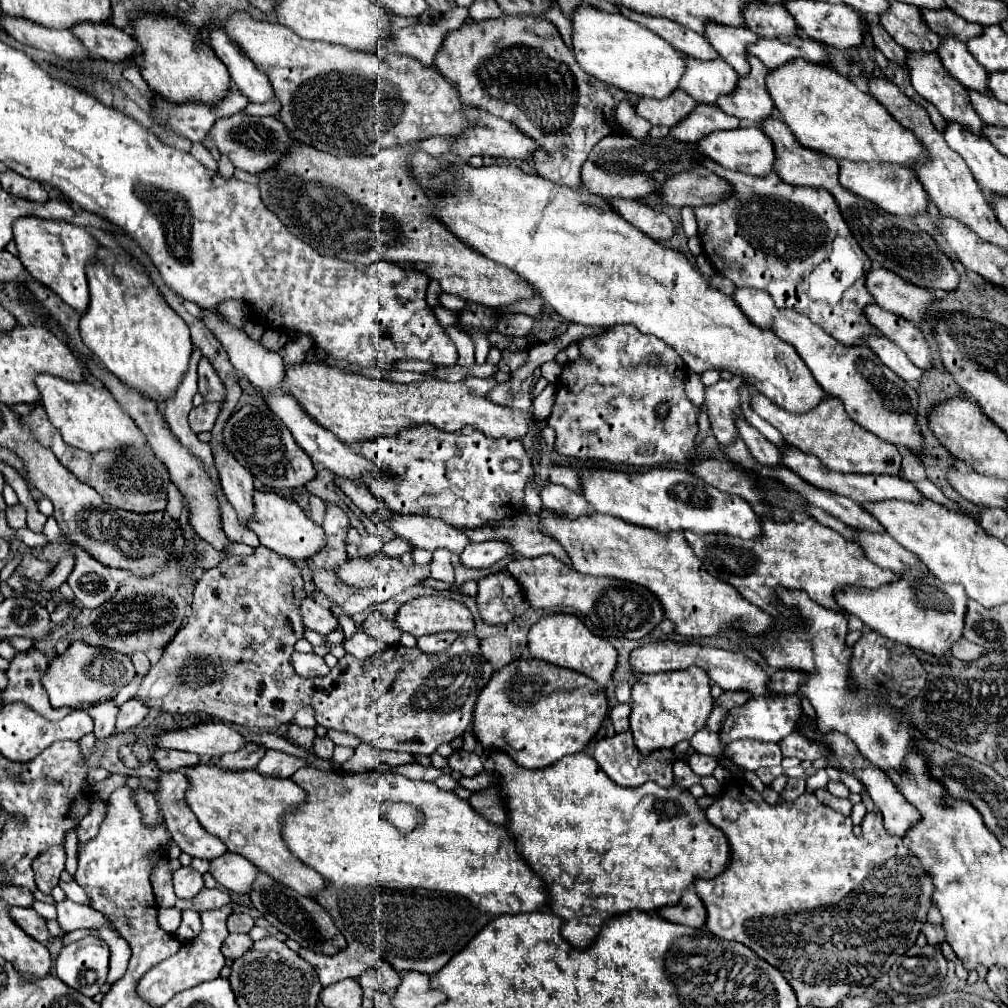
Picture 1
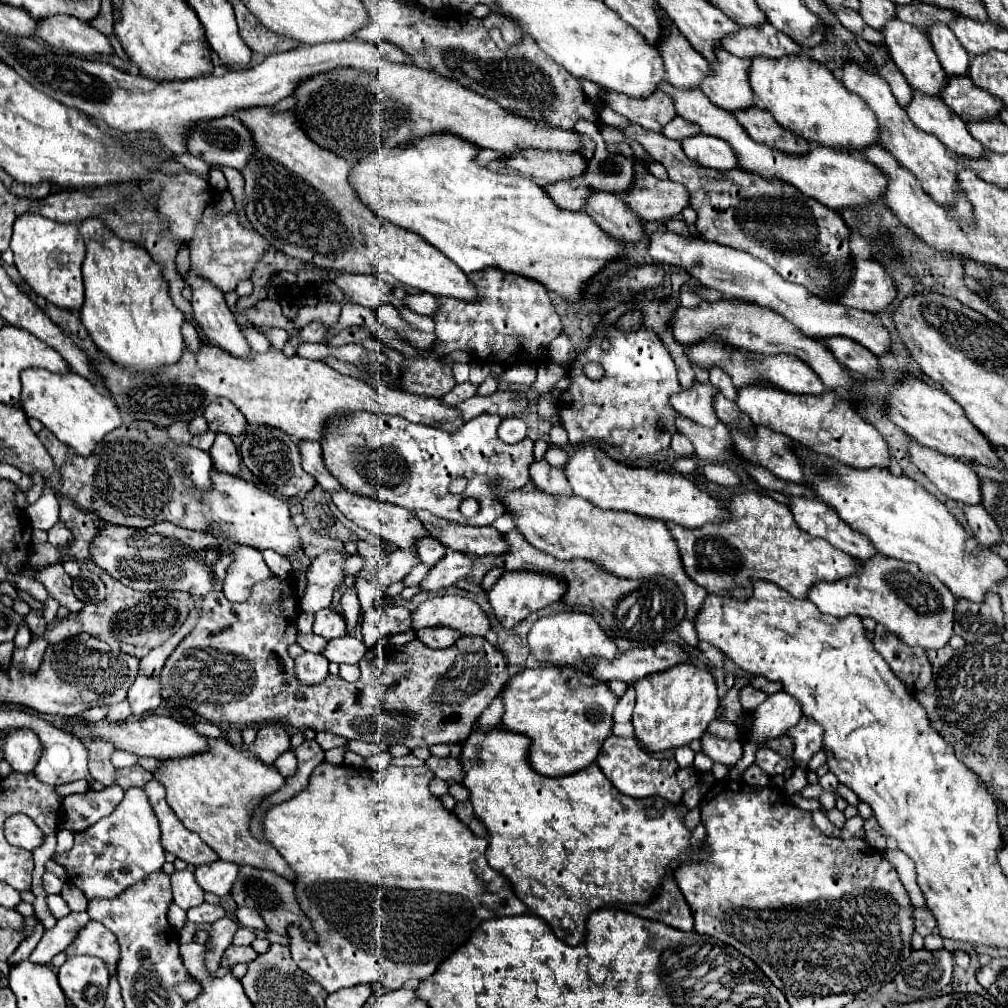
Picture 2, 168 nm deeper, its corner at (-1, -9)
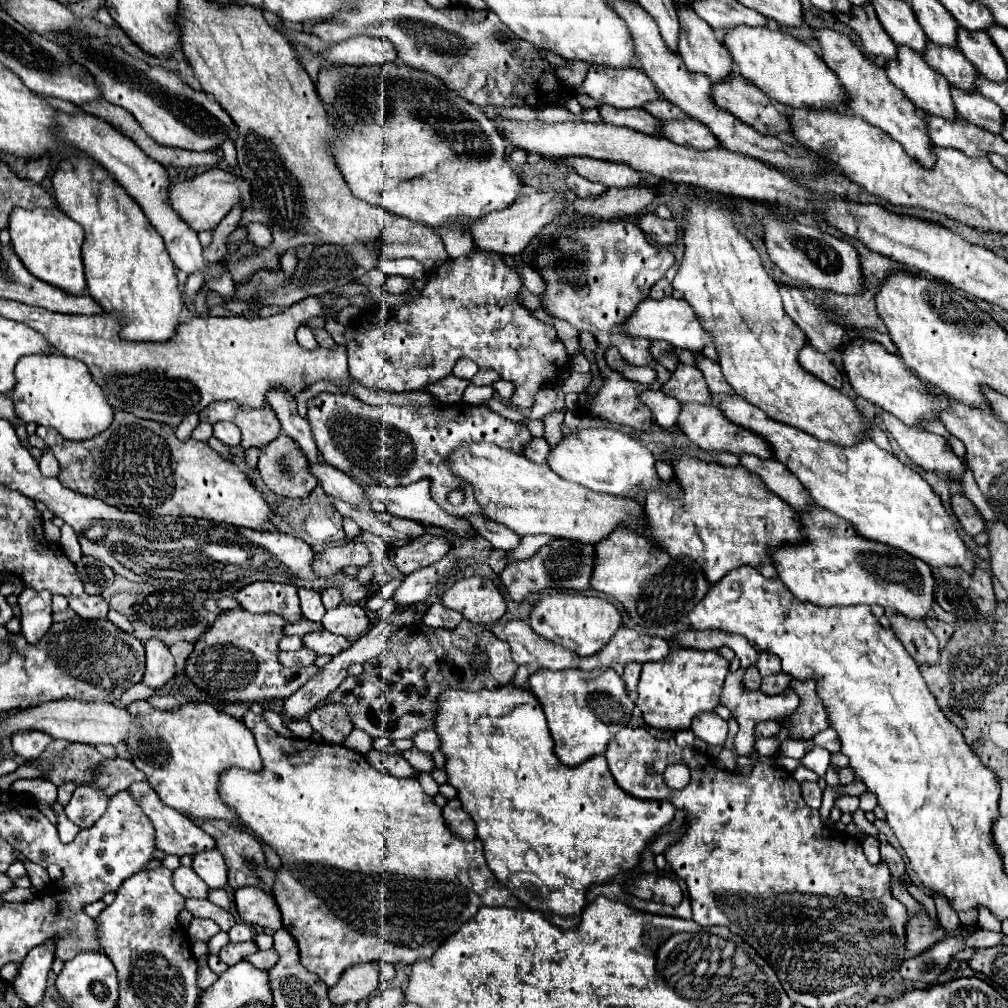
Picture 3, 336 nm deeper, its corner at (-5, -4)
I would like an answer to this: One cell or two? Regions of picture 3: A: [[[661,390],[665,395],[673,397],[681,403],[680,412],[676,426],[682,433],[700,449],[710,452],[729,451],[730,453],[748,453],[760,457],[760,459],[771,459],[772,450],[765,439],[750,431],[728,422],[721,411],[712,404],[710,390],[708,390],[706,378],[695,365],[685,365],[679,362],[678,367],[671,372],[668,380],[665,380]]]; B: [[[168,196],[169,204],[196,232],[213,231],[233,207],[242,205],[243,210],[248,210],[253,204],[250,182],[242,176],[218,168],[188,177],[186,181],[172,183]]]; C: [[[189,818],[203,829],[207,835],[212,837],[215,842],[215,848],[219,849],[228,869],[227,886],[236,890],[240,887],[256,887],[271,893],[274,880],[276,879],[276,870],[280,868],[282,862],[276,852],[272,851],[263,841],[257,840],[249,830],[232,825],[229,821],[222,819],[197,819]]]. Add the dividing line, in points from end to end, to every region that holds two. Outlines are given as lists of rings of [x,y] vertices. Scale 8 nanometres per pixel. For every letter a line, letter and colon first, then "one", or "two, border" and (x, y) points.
A: two, border (681, 404), (683, 402), (711, 404)
B: one
C: two, border (259, 841), (265, 863), (275, 870)

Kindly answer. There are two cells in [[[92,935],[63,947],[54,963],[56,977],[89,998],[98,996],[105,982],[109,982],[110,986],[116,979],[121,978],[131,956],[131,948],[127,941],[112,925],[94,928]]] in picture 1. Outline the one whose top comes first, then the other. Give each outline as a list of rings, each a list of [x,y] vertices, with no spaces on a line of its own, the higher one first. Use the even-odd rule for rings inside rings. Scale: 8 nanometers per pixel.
[[[112,925],[94,928],[94,937],[102,939],[110,951],[109,986],[125,973],[131,956],[131,948]]]
[[[83,937],[61,949],[55,961],[54,974],[73,989],[94,998],[108,982],[110,951],[102,939]]]

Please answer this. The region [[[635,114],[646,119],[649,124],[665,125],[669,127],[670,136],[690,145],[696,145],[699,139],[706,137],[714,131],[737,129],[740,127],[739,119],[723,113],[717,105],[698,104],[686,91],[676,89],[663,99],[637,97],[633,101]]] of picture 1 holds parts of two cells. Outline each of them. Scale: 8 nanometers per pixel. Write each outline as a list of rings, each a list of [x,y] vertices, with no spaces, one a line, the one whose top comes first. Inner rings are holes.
[[[676,89],[663,99],[637,97],[633,104],[635,114],[652,126],[665,125],[669,128],[678,126],[698,105],[695,99],[681,89]]]
[[[698,104],[678,126],[670,127],[670,136],[690,145],[714,131],[737,129],[739,119],[723,113],[717,105]]]

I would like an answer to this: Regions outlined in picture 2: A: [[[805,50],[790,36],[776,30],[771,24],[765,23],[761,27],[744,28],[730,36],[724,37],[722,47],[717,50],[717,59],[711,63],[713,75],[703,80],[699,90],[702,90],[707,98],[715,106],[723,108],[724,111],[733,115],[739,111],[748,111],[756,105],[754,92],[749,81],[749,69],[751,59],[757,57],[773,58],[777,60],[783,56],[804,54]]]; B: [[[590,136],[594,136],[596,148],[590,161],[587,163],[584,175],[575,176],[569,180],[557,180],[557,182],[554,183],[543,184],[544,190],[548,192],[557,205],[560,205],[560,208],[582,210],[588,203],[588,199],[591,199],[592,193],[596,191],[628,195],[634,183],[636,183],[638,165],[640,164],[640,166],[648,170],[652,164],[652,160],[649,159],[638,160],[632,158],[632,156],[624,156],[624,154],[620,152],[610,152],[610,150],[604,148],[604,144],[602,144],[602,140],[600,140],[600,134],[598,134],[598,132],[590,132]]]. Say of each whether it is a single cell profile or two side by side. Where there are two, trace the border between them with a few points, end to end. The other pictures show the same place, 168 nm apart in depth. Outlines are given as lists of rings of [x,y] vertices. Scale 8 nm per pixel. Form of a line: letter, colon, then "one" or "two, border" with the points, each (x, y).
A: two, border (722, 47), (734, 55), (750, 59)
B: one

